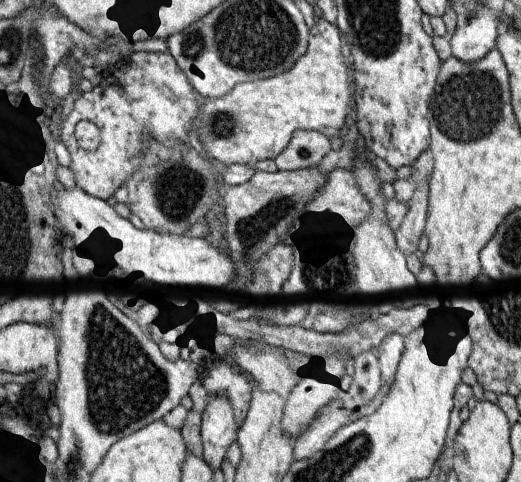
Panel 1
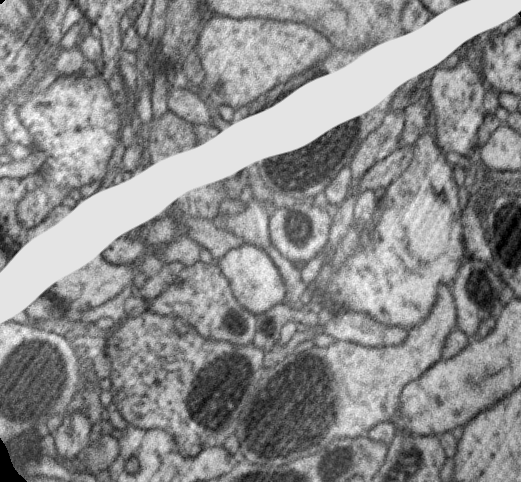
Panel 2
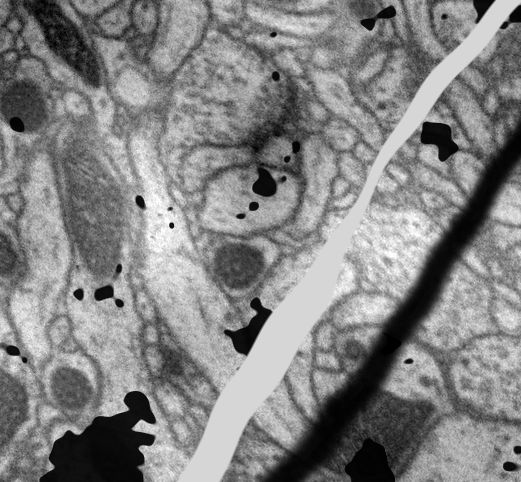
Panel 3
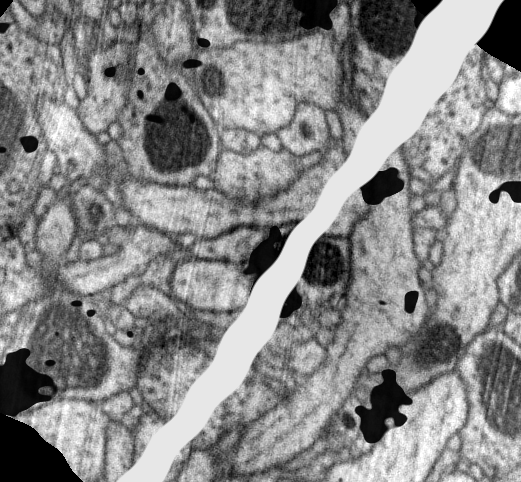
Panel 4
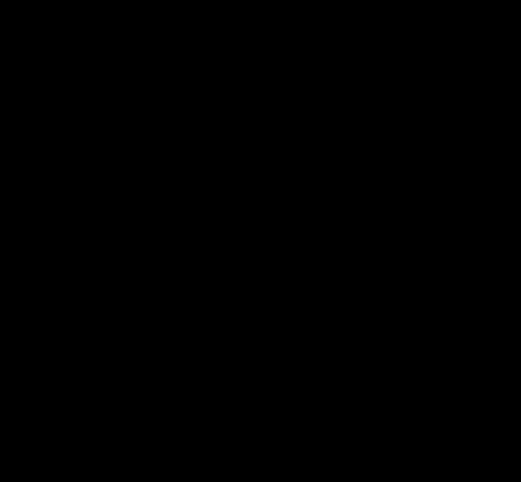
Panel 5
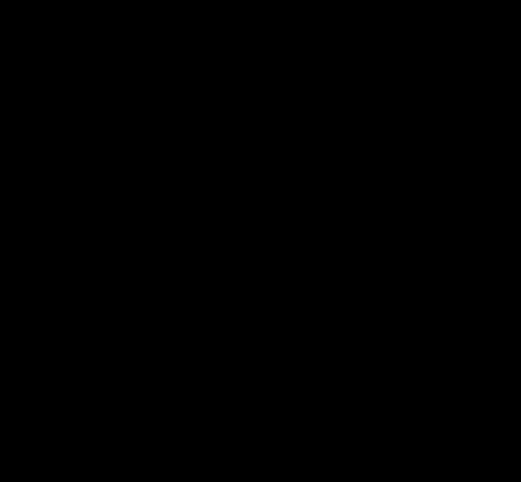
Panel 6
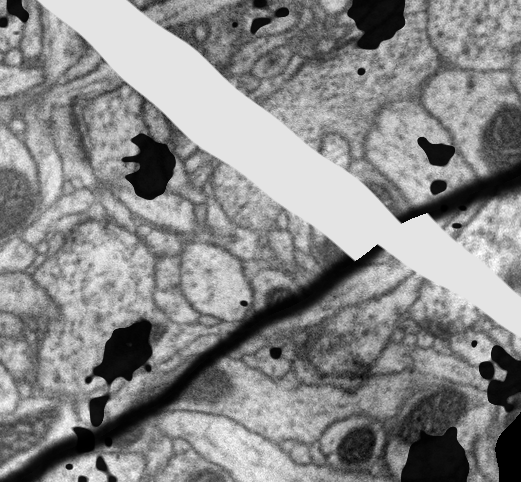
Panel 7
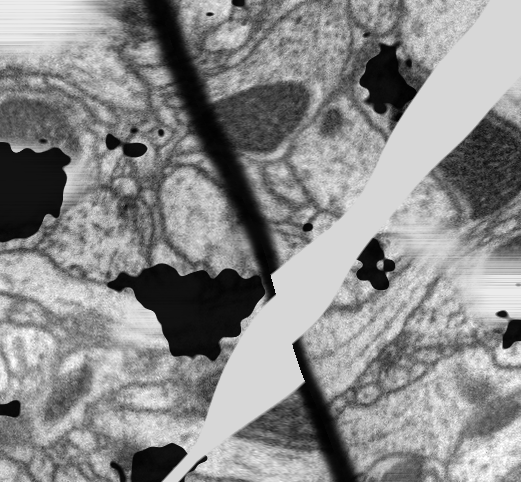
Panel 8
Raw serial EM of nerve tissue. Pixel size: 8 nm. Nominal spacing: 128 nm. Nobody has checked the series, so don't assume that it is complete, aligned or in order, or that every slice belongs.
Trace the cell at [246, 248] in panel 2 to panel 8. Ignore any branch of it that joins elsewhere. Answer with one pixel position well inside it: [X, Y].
[192, 209]

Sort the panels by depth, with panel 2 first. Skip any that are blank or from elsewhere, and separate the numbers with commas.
2, 7, 3, 8, 4, 1

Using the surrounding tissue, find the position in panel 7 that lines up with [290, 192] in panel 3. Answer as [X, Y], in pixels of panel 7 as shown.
[200, 253]

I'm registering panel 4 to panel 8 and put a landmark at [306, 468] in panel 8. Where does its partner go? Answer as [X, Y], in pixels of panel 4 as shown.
[444, 393]

